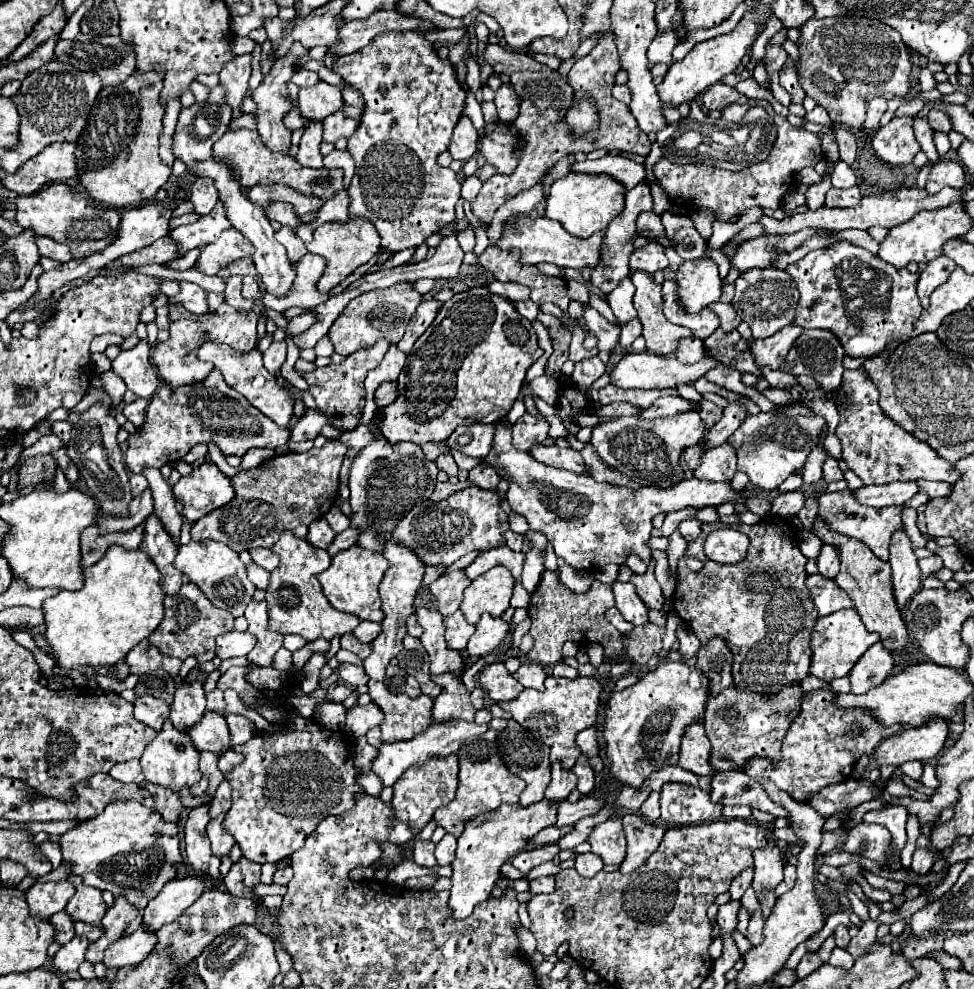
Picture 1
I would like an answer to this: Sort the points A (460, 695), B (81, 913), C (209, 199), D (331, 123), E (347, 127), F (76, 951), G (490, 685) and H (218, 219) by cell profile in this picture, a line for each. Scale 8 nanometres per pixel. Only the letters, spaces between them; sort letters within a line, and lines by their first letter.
A
B
C
D E
F
G
H

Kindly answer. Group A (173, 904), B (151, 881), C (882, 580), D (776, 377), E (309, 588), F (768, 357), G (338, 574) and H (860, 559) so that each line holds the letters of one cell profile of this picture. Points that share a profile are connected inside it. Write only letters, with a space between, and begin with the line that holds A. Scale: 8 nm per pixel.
A
B
C H
D
E
F
G

